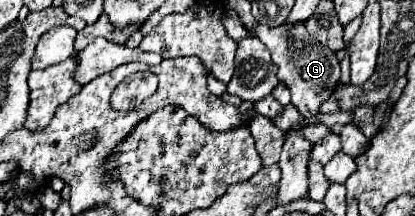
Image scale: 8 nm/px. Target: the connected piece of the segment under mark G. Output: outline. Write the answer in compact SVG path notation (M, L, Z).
M296 24L296 28L288 30L290 32L284 32L284 26L278 28L258 26L256 36L272 52L272 60L278 66L278 78L292 92L292 104L306 120L310 120L308 122L310 126L316 126L320 116L320 106L334 94L334 90L340 84L340 60L328 46L320 44L314 36L310 36L304 24Z

